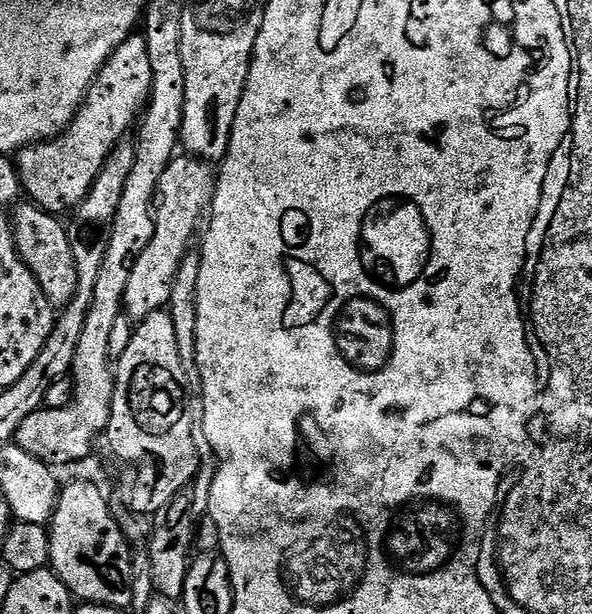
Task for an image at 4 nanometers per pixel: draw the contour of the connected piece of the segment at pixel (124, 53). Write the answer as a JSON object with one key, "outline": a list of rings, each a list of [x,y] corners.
{"outline":[[[132,35],[104,63],[79,114],[62,133],[18,150],[17,168],[22,184],[40,206],[51,211],[58,210],[58,205],[80,206],[115,146],[143,117],[151,99],[151,89],[155,86],[155,71],[148,38],[139,36]]]}

